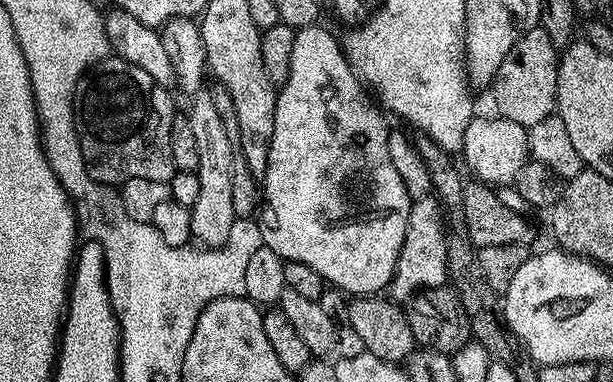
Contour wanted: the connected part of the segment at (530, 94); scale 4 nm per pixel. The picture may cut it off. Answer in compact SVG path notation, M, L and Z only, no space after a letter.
M540 26L527 30L527 34L518 38L515 46L511 46L511 50L507 50L507 58L503 58L503 62L499 62L499 70L491 85L493 104L497 107L495 109L496 115L503 120L519 122L519 126L523 126L526 130L535 126L535 122L543 122L543 118L554 115L557 107L558 59L558 45L551 42L549 35Z

